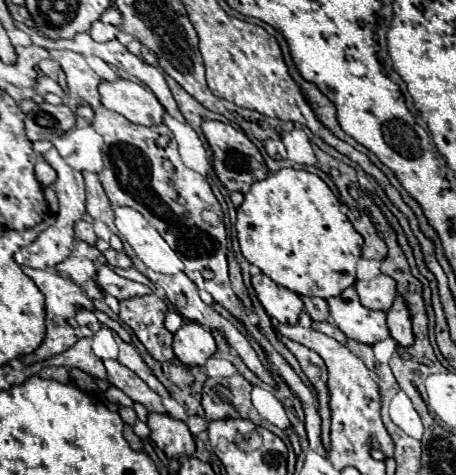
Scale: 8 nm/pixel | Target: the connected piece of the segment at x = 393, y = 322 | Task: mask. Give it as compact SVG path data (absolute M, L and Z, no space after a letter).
M400 295L394 299L394 303L388 311L388 329L398 345L410 347L414 343L410 309L408 309L408 303L404 301L404 297L400 297Z

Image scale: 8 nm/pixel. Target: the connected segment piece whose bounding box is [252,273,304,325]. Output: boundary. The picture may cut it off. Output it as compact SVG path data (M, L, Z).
M258 273L252 277L252 287L254 287L256 297L260 299L262 307L270 315L270 319L276 319L278 323L284 323L284 325L296 325L300 321L304 303L296 293L292 293L284 287L278 287L264 273Z

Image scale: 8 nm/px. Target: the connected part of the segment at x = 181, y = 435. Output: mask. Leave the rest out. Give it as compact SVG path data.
M150 413L148 415L148 427L150 427L150 439L156 443L158 449L166 453L166 457L182 457L182 455L194 455L196 443L190 435L186 423L172 419L168 415Z

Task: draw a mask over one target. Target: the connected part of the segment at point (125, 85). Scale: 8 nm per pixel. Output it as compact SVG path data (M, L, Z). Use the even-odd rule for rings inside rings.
M126 79L104 81L100 85L100 97L104 107L124 115L128 121L154 127L164 123L166 109L160 105L156 95L140 83Z

